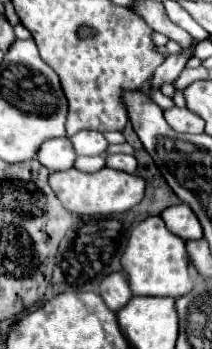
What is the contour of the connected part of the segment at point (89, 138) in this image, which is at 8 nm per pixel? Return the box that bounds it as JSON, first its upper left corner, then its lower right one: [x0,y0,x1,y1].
[70,130,108,156]

